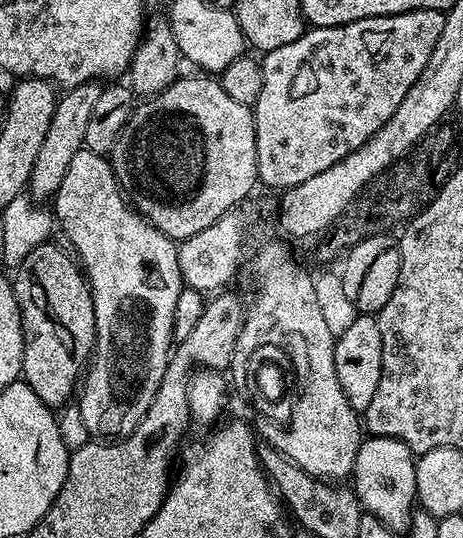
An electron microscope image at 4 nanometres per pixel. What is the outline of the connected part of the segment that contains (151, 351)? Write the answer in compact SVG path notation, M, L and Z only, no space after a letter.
M81 149L79 151L79 155L75 155L75 159L71 159L71 167L67 167L67 175L63 175L63 183L59 187L59 191L53 194L51 198L51 209L55 214L56 224L59 226L60 232L61 229L65 232L65 237L67 240L73 244L72 252L75 254L76 260L79 262L87 280L89 283L89 289L93 293L93 306L95 307L95 327L97 328L97 340L95 342L95 348L91 354L91 360L87 365L87 372L83 377L83 384L79 389L79 397L81 393L81 421L85 424L85 429L97 439L124 439L128 433L131 431L135 431L135 427L139 427L139 423L142 419L147 415L147 407L151 407L151 403L155 399L155 391L159 391L159 383L163 383L163 371L167 371L167 363L169 362L169 358L171 356L171 350L175 345L175 334L173 331L173 324L175 323L175 305L179 303L179 295L181 294L181 290L186 288L186 281L181 277L181 268L179 267L179 255L177 254L179 245L178 242L174 241L172 237L168 237L167 235L163 235L163 231L159 231L156 227L150 223L150 221L146 217L142 217L140 213L137 212L136 209L133 208L132 205L129 204L122 188L121 183L118 181L117 176L113 174L113 167L108 156L102 155L100 153L93 153L89 149Z

